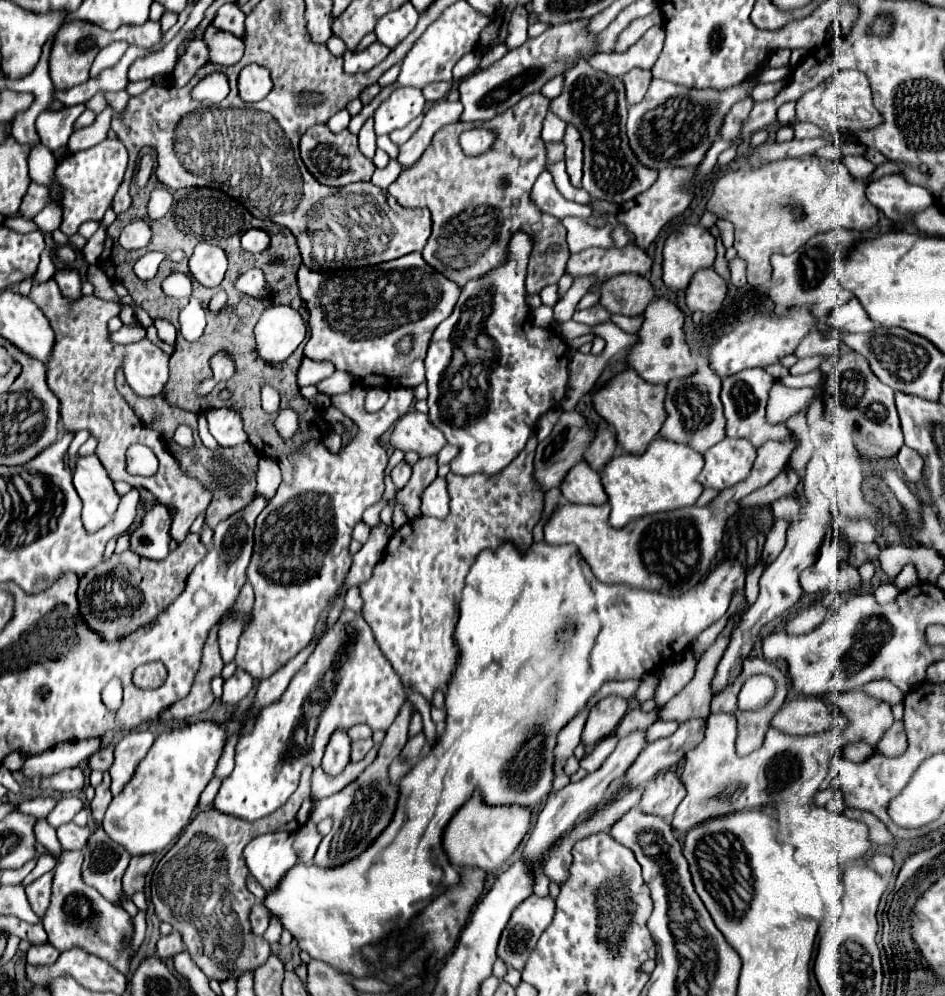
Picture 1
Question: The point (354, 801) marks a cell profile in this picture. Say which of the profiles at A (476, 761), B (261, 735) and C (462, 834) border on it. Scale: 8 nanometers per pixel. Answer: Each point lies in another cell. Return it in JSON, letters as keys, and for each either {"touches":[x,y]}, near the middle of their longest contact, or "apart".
{"A":{"touches":[373,843]},"B":{"touches":[397,715]},"C":"apart"}

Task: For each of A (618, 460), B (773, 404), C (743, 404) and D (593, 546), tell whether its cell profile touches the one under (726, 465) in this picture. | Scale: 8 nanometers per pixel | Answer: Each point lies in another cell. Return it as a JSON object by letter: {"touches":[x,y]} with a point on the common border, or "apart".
{"A":{"touches":[700,472]},"B":"apart","C":{"touches":[744,439]},"D":{"touches":[745,477]}}

